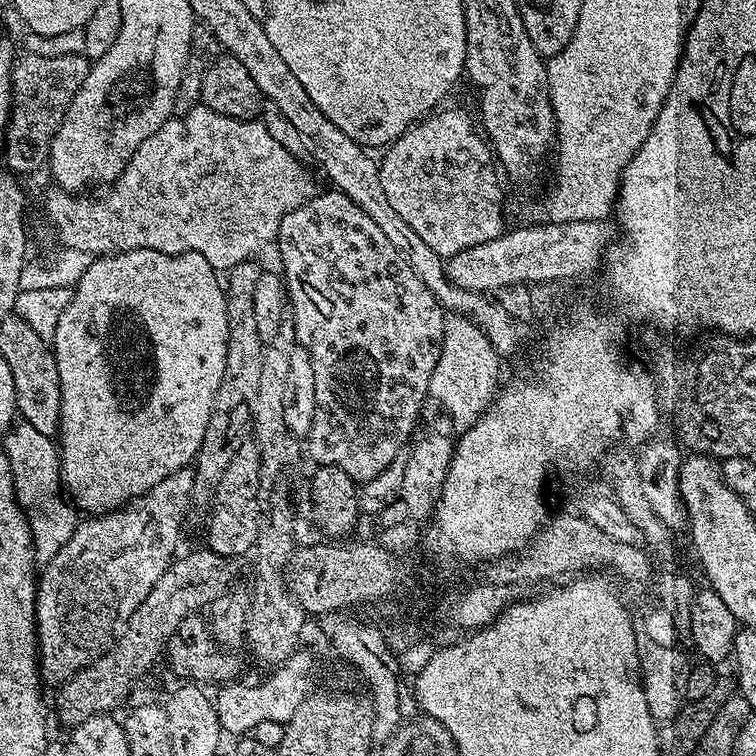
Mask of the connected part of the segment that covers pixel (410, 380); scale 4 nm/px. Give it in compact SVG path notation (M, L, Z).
M335 190L328 193L317 194L310 202L298 206L298 210L290 210L286 218L282 218L278 245L280 244L280 260L284 263L283 279L286 281L286 300L290 305L290 315L296 331L296 342L299 347L305 348L310 354L314 366L314 422L310 434L306 438L306 448L312 451L317 465L338 466L338 470L346 470L350 478L357 482L367 482L378 478L382 470L386 470L391 464L397 463L396 455L405 451L406 445L413 439L417 431L416 419L424 408L424 400L429 399L428 387L430 378L434 374L434 366L438 366L438 358L444 341L444 325L446 323L446 309L440 305L430 294L426 282L418 278L406 262L406 258L382 234L382 229L362 210L362 206L356 206L346 198L346 194Z

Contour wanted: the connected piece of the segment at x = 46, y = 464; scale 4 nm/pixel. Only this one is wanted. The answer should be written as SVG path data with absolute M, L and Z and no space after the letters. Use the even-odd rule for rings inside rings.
M16 422L13 423L12 429L2 437L2 451L8 455L16 500L20 503L20 508L32 531L32 548L36 551L36 563L43 566L50 562L50 558L54 558L54 554L58 554L62 546L66 546L66 542L70 542L78 523L78 509L66 495L60 479L60 449L53 437L34 430L34 426Z

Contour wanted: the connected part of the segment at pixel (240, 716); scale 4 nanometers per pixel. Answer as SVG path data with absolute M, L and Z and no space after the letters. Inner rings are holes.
M296 651L271 672L273 674L259 685L240 684L241 681L235 680L228 681L215 691L217 716L221 729L227 735L230 733L234 738L247 735L255 731L259 722L274 721L282 725L287 724L313 689L312 678L316 676L316 670L310 665L308 654L299 654Z

